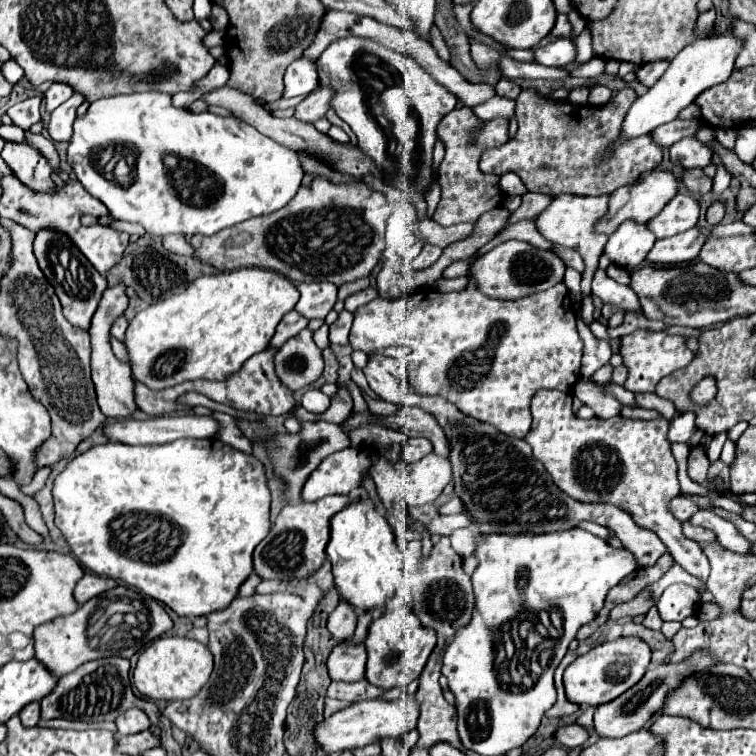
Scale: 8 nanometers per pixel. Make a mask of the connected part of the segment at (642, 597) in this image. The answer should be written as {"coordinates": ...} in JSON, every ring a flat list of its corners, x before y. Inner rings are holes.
{"coordinates":[[643,589,635,599,617,605,615,609,611,609,611,619,623,619,623,617,637,617,637,615,645,615,651,607,655,605,655,597,651,595,649,589]]}

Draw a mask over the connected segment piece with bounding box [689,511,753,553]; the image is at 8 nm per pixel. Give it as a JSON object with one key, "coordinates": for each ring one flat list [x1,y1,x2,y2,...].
{"coordinates":[[699,511,695,513,691,519,689,519,693,525,701,525,701,527,707,527,715,533,719,545,723,545,725,549,729,551,735,551,735,553,749,553,753,549,753,543,747,541,739,529,735,529,735,525,719,515,715,515,713,511]]}

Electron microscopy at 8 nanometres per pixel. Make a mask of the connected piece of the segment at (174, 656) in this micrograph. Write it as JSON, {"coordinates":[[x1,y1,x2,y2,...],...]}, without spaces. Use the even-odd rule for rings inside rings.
{"coordinates":[[159,637,139,655,137,667,133,671,133,683,143,697,153,701,187,699,199,693,203,683,207,683,211,669,213,657,203,643,187,637]]}

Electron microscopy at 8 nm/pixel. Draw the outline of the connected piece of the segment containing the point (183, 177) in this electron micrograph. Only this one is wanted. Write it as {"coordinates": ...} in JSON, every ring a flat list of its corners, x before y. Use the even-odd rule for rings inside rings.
{"coordinates":[[145,91,145,93,129,93,129,95,113,95,113,97,105,97,105,99,97,99,89,105,87,113,83,117,77,117,75,123,73,123,73,137,71,137,71,143,69,143,69,149,67,149,67,163,71,165,73,173,77,175,79,183,93,195,97,197,107,209,109,209,109,215,115,217,115,219,121,219,121,221,131,221,131,223,141,223,145,227,145,231,149,235,159,235,159,237,165,237,165,235,171,235,171,233,181,233,181,235,215,235,219,233,221,229,227,229,227,227,233,227,241,221,247,221,251,217,259,217,259,215,269,215,281,207,285,207,297,193,303,177,305,177,305,171,301,167,301,161,297,157,297,153,291,153,291,149,283,149,283,145,271,141,269,137,261,135,255,127,243,123,241,119,235,119,235,117,219,117,215,113,189,113,187,109,177,109,171,105,171,97,167,93,159,93,159,91],[109,145,121,145,125,147,133,157,135,157,135,173,133,173,133,181,129,187,119,187,117,181,107,181,95,167,95,159,97,155,109,147]]}

